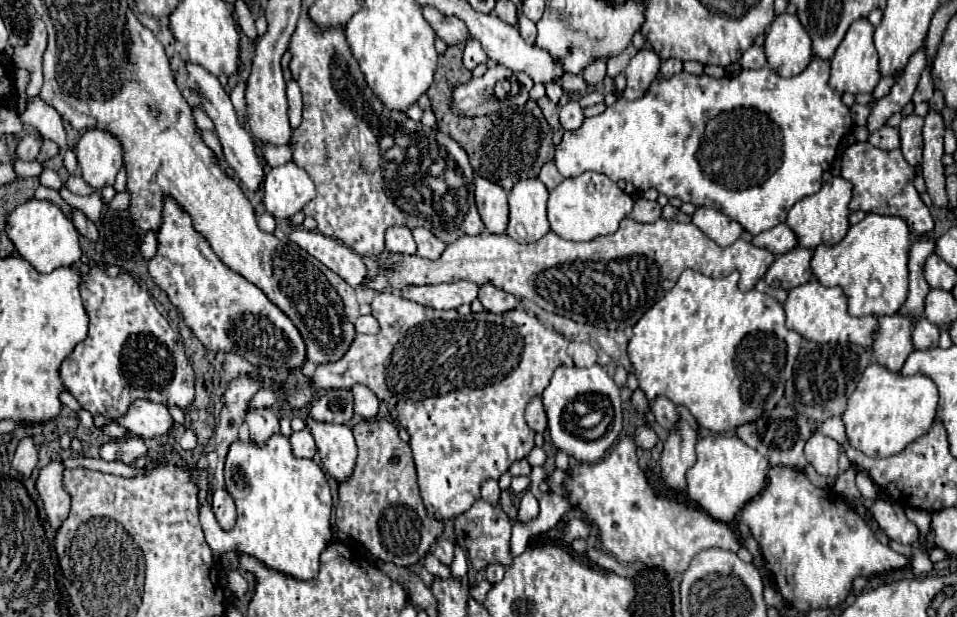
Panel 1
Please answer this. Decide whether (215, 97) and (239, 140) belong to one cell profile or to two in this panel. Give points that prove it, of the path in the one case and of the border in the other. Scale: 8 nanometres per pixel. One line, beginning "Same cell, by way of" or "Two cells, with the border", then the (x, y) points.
Same cell, by way of (230, 119)

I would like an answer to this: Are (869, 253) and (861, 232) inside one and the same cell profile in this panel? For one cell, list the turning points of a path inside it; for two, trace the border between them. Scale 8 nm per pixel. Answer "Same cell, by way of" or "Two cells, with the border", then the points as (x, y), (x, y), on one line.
Same cell, by way of (865, 243)

